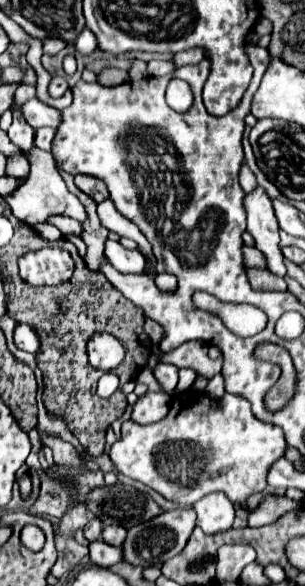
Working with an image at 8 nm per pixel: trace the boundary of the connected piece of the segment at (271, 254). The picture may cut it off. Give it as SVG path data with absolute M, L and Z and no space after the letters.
M256 187L252 193L244 197L244 207L248 213L248 233L254 237L256 249L260 249L266 255L268 271L272 271L278 277L284 277L286 267L282 251L278 247L278 221L274 217L268 193L262 187Z

